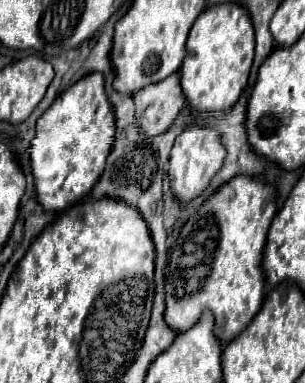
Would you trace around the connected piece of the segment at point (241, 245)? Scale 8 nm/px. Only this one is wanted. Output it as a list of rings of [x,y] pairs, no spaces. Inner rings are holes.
[[[234,178],[212,194],[184,224],[178,246],[170,254],[172,262],[166,268],[164,320],[174,332],[192,328],[206,310],[214,316],[214,334],[220,342],[230,342],[248,326],[264,298],[260,262],[274,214],[274,186],[266,186],[258,178]]]

